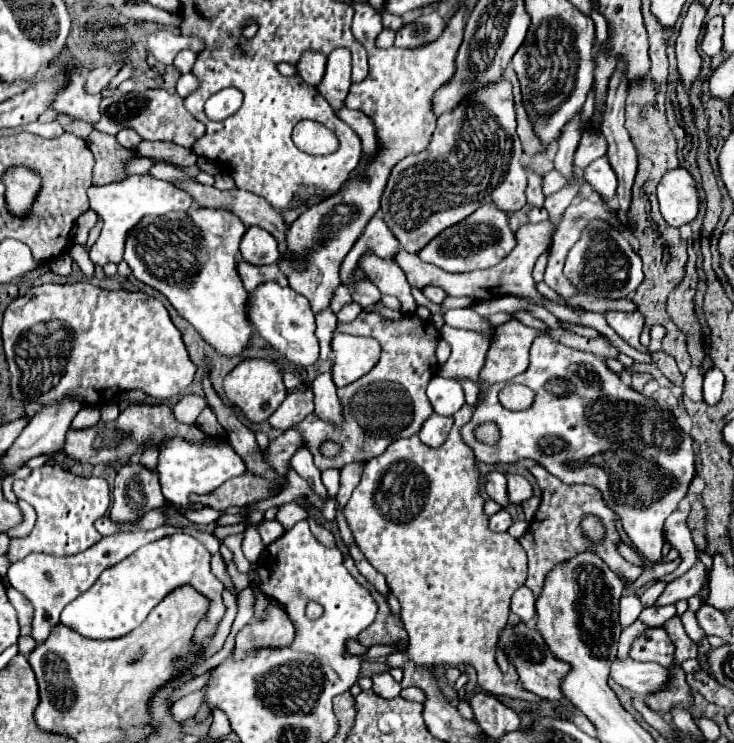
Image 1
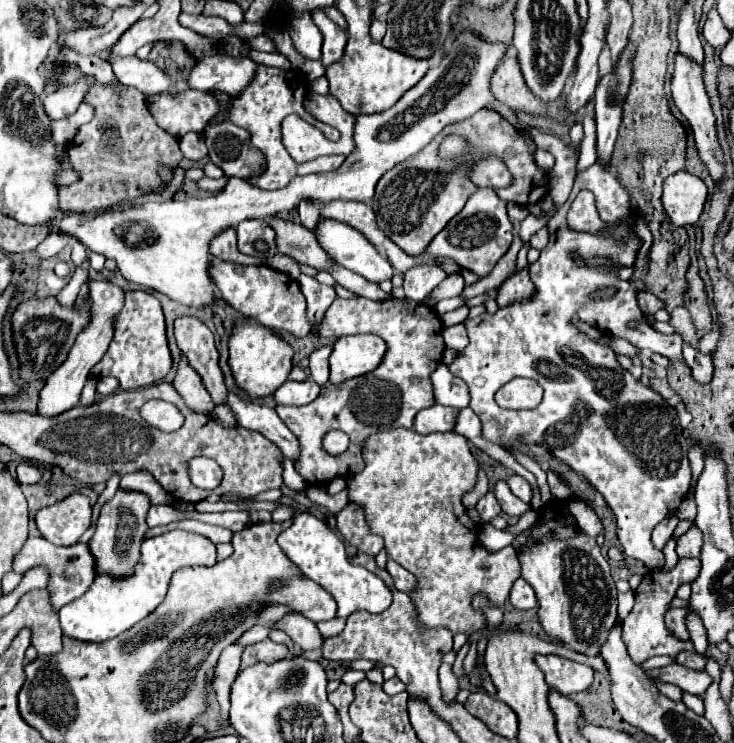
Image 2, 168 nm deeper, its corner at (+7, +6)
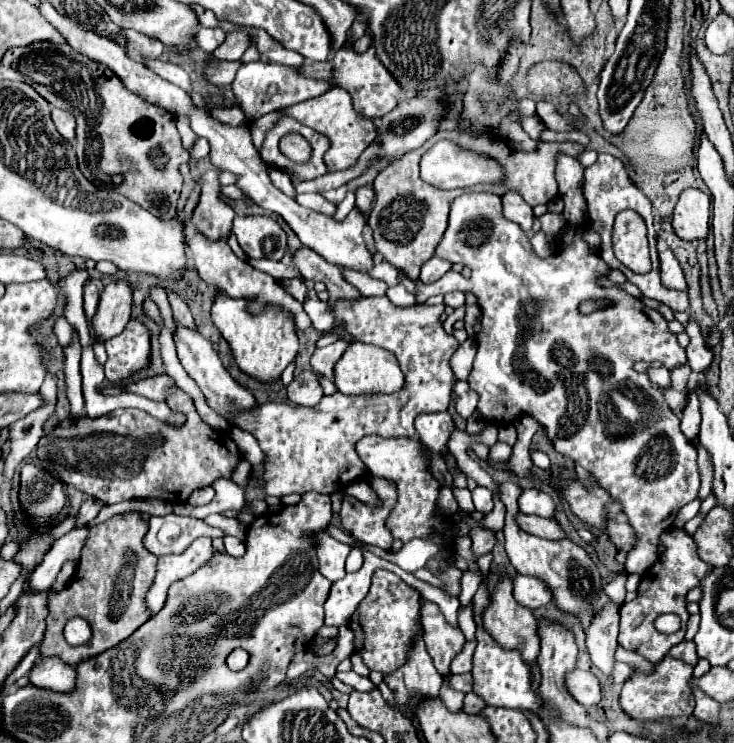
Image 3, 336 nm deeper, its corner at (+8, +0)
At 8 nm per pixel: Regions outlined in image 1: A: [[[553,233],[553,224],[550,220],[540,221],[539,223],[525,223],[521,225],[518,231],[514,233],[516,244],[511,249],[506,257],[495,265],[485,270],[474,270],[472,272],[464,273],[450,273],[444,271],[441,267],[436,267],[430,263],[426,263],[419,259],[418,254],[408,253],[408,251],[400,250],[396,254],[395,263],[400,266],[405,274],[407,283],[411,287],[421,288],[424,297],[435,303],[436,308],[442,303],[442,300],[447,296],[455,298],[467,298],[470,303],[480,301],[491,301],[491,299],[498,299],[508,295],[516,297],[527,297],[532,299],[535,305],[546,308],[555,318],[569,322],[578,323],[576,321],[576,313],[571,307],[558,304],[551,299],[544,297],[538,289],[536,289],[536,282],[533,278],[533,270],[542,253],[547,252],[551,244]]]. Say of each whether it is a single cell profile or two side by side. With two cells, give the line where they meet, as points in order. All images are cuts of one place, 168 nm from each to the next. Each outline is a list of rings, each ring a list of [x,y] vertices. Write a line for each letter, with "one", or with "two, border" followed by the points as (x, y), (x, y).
A: two, border (420, 287), (425, 284), (433, 284), (438, 286), (447, 295)

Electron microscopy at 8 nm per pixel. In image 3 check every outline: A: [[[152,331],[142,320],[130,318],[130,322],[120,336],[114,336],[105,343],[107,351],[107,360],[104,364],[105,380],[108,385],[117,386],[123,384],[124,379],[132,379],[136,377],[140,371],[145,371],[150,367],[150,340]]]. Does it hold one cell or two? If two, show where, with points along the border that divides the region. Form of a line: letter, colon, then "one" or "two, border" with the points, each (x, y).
A: one

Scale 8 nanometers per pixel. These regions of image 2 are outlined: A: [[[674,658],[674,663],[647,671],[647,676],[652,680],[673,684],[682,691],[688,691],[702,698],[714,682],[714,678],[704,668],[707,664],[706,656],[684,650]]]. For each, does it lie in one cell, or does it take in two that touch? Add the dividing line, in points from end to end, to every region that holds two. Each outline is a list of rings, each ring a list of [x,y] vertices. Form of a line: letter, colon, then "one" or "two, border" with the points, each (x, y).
A: two, border (675, 662), (690, 668), (704, 668)

